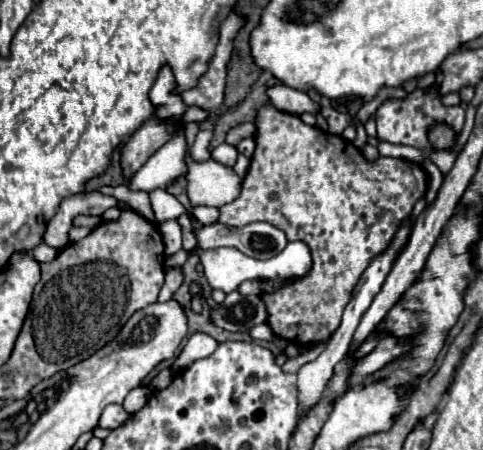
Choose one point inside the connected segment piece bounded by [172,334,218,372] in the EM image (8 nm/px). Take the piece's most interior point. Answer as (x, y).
(199, 346)

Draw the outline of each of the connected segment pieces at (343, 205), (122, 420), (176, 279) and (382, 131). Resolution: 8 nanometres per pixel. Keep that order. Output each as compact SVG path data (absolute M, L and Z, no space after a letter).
M274 106L260 108L254 124L258 158L252 158L238 200L220 208L218 222L234 228L252 222L270 222L276 228L284 230L290 242L300 240L308 244L312 252L312 270L304 278L292 280L276 292L264 294L262 300L266 300L266 308L270 312L268 326L276 336L294 344L326 342L340 326L342 312L350 302L352 292L362 278L362 272L392 244L396 230L410 218L414 204L424 198L428 190L428 174L420 164L398 158L380 156L376 162L368 162L362 152L342 136L334 136L322 132L316 126L308 126L300 120L300 116L280 112Z
M108 404L102 412L102 418L100 418L100 428L108 428L108 430L114 430L114 428L120 428L126 424L126 420L130 418L130 414L120 406L120 404Z
M172 266L172 268L168 268L168 272L166 272L166 282L164 282L162 290L160 290L158 300L160 300L160 302L170 300L172 294L180 288L182 282L184 282L184 270L182 270L180 266Z
M414 90L406 100L386 100L376 110L376 126L378 126L378 140L392 142L392 144L406 144L420 150L432 150L432 142L428 138L430 130L438 124L444 124L454 130L458 136L464 126L464 110L460 106L444 106L438 94L432 90L430 94L424 94L422 90Z

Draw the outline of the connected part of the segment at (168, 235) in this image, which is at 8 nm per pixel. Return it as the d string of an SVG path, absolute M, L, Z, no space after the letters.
M168 220L160 224L160 232L166 244L166 254L176 254L178 250L182 250L182 230L176 220Z

